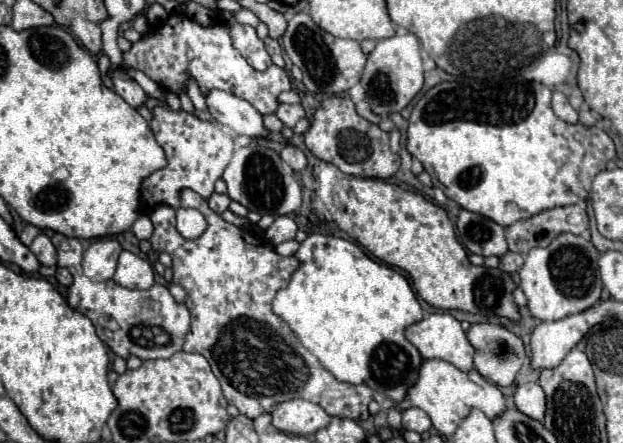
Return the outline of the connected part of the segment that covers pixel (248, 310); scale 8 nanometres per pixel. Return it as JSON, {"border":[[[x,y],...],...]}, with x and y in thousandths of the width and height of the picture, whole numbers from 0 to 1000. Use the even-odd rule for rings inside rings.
{"border":[[[308,427],[289,431],[289,463],[318,472],[331,490],[331,521],[318,540],[295,540],[283,517],[283,476],[270,463],[254,463],[238,481],[247,508],[241,549],[247,567],[266,567],[276,580],[276,639],[289,639],[299,657],[295,688],[308,711],[308,738],[295,792],[321,797],[334,810],[363,905],[401,946],[433,932],[446,910],[475,896],[510,910],[533,941],[591,946],[591,910],[607,901],[607,887],[591,869],[539,860],[536,847],[485,783],[462,729],[437,702],[443,657],[462,643],[482,589],[475,589],[472,576],[446,576],[437,553],[411,535],[404,517],[363,503],[356,485],[340,476],[334,454]]]}

